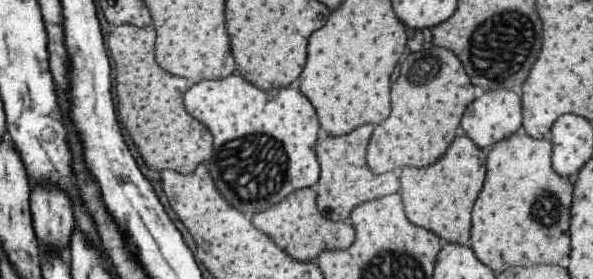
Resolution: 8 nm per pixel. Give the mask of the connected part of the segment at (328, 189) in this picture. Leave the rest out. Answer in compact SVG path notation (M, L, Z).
M367 124L341 138L327 138L327 134L323 134L323 138L319 136L316 139L314 152L320 170L319 179L313 187L316 208L330 221L347 221L353 207L399 190L399 180L395 174L376 175L366 165L363 154L366 153L365 146L371 130L373 126Z

